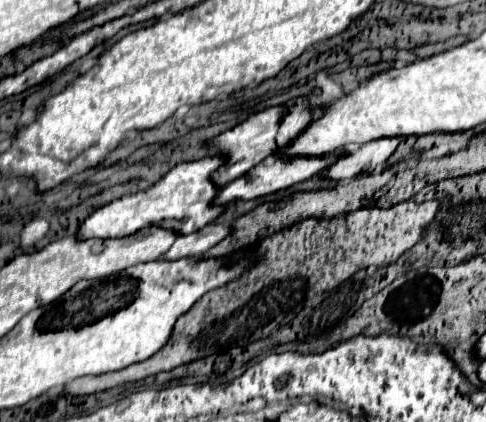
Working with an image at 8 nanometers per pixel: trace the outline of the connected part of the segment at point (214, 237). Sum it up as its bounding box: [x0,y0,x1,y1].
[166,222,230,260]

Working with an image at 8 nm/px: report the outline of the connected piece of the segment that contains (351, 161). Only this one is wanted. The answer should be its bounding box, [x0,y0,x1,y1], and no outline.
[324,136,402,180]

